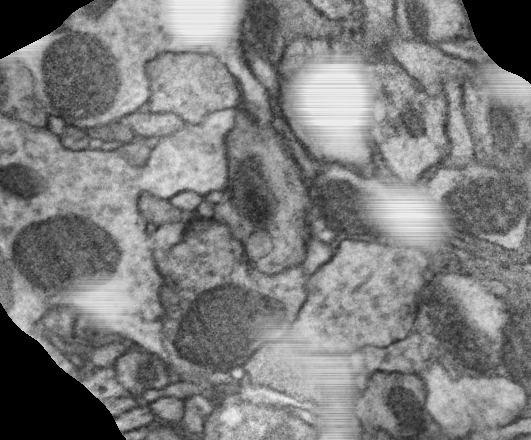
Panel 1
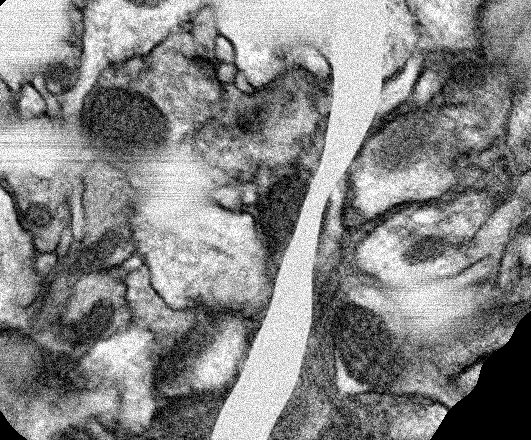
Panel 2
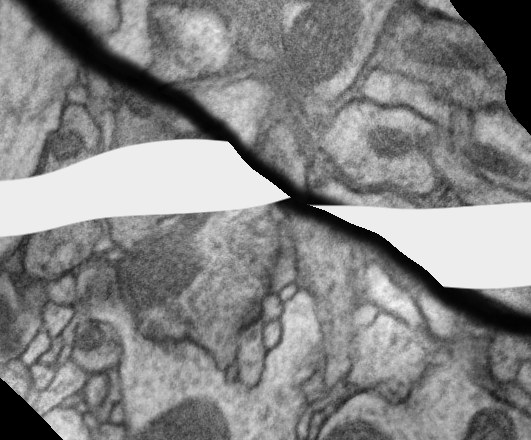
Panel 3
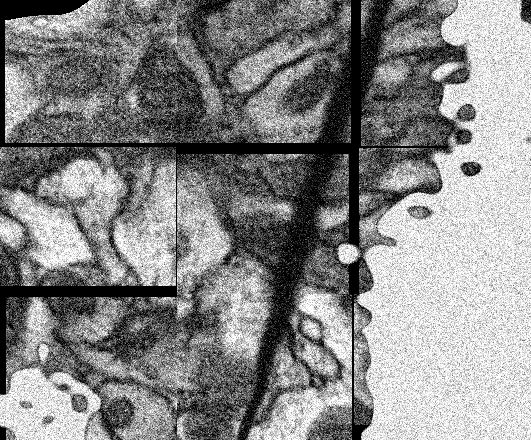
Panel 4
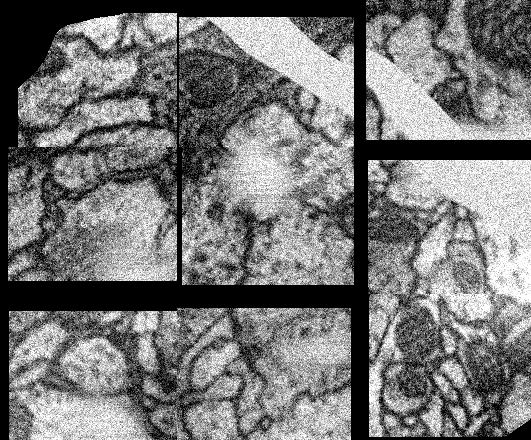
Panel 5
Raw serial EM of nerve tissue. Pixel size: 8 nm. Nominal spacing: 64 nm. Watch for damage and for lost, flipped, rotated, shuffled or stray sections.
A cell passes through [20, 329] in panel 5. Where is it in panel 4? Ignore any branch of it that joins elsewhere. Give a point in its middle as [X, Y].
[427, 136]

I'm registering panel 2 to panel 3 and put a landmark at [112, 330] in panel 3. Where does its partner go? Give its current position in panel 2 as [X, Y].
[80, 78]

